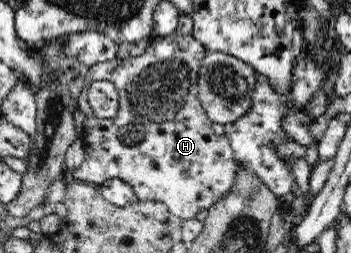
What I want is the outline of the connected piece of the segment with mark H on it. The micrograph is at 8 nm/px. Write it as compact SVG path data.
M172 33L169 36L154 36L146 51L142 55L129 56L126 59L111 59L110 61L104 61L99 64L94 64L89 67L87 71L87 84L93 81L108 80L114 83L118 90L119 109L115 117L111 119L98 119L93 116L88 118L88 131L84 131L84 137L82 137L85 158L84 162L78 169L73 171L67 171L66 177L71 180L92 183L93 185L100 185L105 183L108 179L119 178L120 180L128 183L137 195L140 201L156 200L166 204L166 207L176 217L181 217L183 220L192 219L196 215L198 209L208 209L211 205L214 205L224 194L227 194L232 185L236 183L236 173L238 173L238 164L235 160L234 151L231 149L231 144L225 135L216 135L212 130L213 122L207 117L203 106L199 102L197 77L201 61L206 53L206 48L196 41L196 38L192 35L178 35Z

